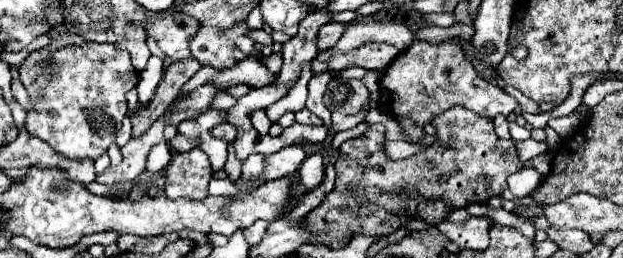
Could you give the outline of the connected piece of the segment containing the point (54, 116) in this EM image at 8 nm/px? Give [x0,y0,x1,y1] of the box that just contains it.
[19,42,139,162]

